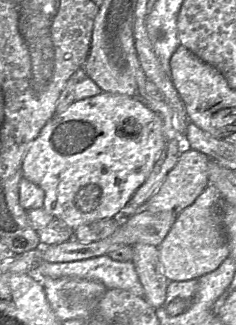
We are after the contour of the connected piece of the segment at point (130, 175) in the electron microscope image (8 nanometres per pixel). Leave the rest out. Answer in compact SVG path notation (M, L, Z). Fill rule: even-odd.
M101 92L74 101L44 125L28 147L22 161L22 177L44 192L43 209L74 231L94 221L114 218L144 183L163 148L161 117L136 98Z

